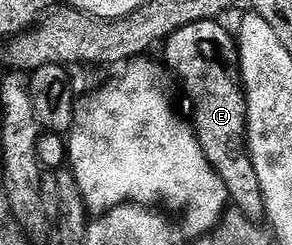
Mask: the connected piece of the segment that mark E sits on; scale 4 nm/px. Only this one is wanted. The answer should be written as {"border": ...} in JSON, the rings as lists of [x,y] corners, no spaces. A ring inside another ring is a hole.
{"border":[[[203,19],[178,29],[163,44],[163,62],[171,74],[173,71],[184,82],[184,91],[192,102],[191,118],[202,153],[206,153],[206,161],[210,161],[214,173],[222,177],[231,206],[250,222],[260,225],[266,219],[262,181],[258,181],[258,173],[254,173],[254,161],[248,148],[248,102],[244,85],[239,70],[233,66],[239,64],[240,49],[233,32],[231,35],[222,24],[214,19]]]}

